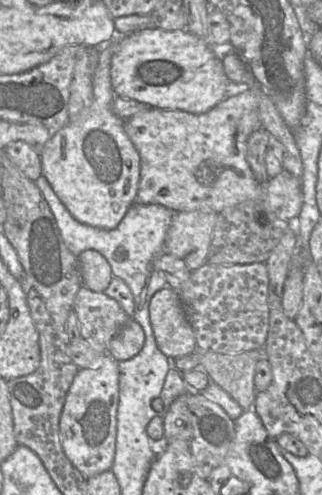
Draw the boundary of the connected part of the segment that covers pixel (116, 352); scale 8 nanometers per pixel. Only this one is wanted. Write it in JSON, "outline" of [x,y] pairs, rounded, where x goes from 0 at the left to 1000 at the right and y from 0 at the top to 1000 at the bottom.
{"outline":[[[407,644],[339,693],[329,713],[360,729],[391,729],[419,721],[450,695],[441,659]]]}

